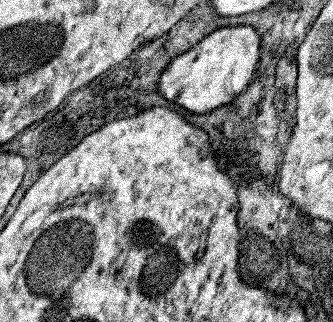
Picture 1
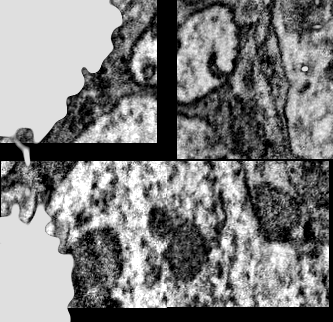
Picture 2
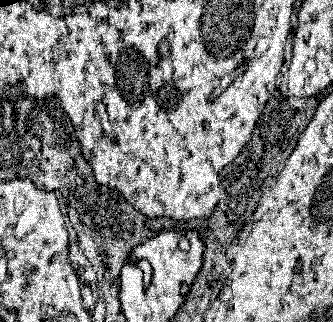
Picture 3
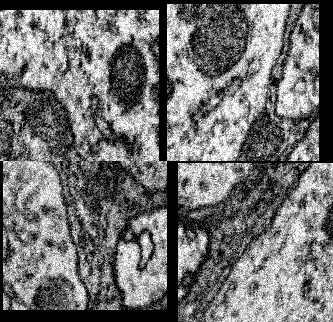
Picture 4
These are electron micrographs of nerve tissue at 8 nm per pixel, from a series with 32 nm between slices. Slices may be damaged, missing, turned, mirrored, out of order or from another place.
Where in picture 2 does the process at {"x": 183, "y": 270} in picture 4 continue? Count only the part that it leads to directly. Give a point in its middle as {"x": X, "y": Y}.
{"x": 186, "y": 62}

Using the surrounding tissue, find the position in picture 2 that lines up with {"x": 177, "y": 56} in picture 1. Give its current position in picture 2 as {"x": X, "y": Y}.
{"x": 136, "y": 39}

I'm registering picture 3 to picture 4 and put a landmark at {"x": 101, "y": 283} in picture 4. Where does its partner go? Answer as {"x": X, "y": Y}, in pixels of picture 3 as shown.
{"x": 105, "y": 310}

